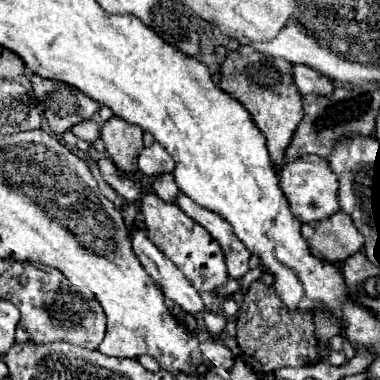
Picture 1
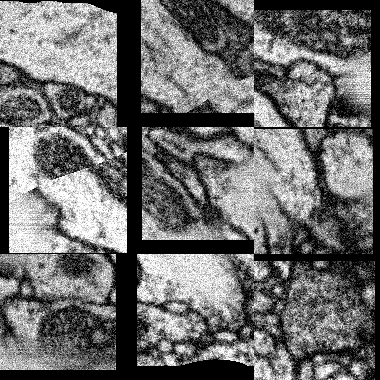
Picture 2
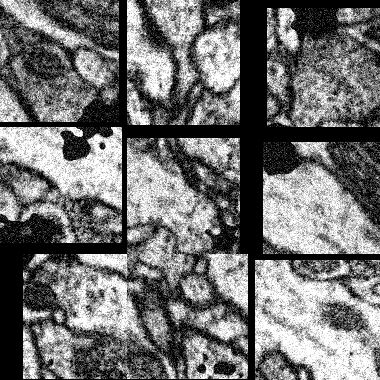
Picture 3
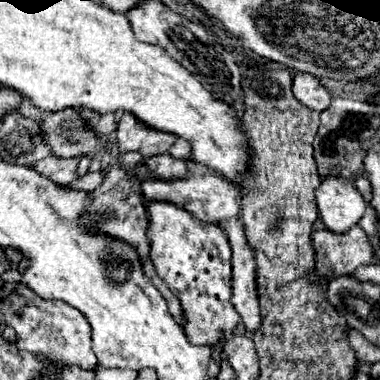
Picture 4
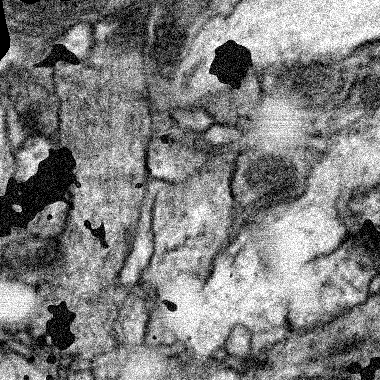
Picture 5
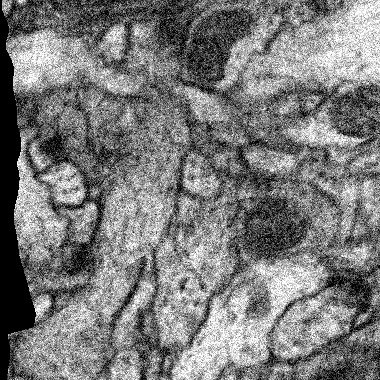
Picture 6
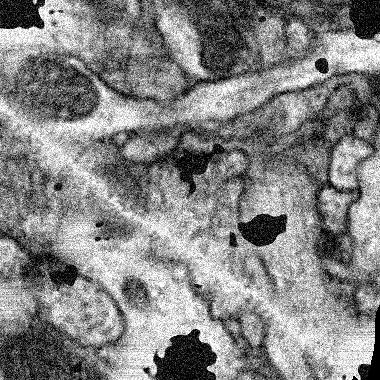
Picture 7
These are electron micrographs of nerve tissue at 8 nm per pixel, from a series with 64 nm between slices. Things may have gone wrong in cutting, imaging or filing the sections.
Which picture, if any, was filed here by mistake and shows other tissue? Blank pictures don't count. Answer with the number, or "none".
none

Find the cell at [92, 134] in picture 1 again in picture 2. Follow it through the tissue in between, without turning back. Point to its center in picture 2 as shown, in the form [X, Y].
[84, 120]

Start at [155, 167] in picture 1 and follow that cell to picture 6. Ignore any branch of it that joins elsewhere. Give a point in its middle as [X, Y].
[277, 162]

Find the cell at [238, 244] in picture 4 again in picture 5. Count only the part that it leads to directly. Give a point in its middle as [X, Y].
[140, 249]

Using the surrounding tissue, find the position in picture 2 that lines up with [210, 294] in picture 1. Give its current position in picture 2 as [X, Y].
[259, 282]

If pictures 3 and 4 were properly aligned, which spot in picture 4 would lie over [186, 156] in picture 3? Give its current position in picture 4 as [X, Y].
[172, 286]

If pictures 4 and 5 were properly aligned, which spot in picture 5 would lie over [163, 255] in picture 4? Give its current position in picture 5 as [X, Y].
[217, 218]

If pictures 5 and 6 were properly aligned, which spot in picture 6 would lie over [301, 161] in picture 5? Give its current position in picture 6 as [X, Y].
[304, 208]

